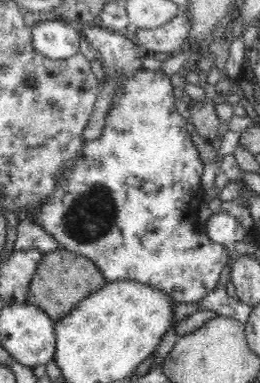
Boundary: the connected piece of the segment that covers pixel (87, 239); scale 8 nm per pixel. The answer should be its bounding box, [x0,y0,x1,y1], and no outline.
[30,69,231,303]

